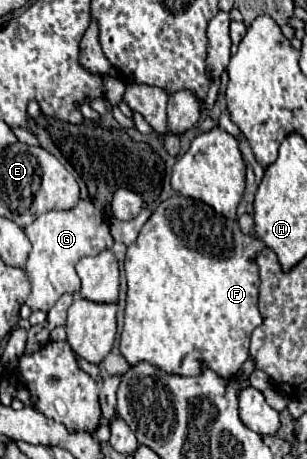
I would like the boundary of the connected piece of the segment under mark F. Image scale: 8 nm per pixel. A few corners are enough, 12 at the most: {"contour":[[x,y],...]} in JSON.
{"contour":[[161,202],[125,256],[119,350],[177,376],[249,358],[263,244]]}

